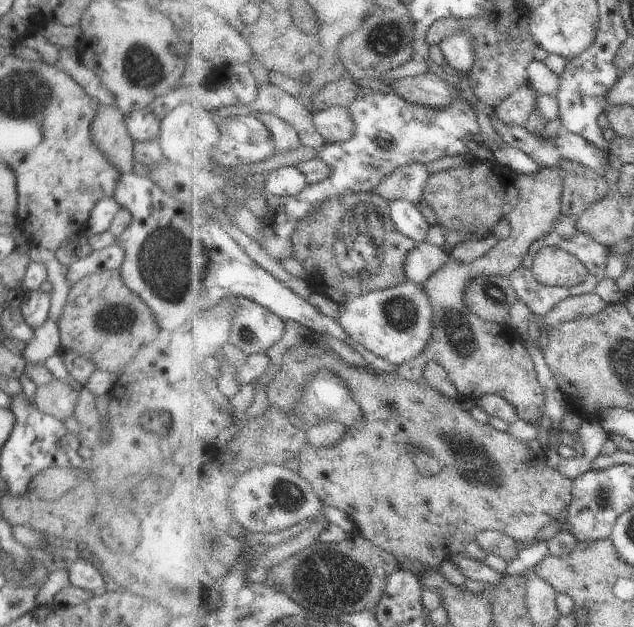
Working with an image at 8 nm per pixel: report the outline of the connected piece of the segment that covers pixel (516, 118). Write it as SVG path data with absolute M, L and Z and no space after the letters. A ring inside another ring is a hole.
M525 85L505 101L495 113L507 126L527 127L531 116L537 111L540 97L541 94L533 85Z

